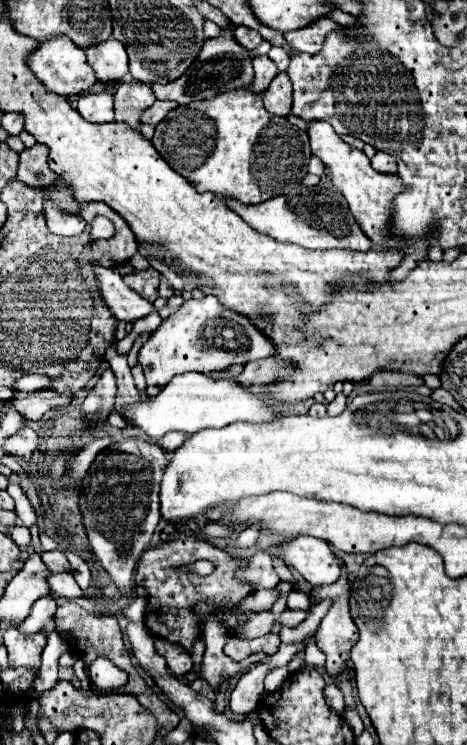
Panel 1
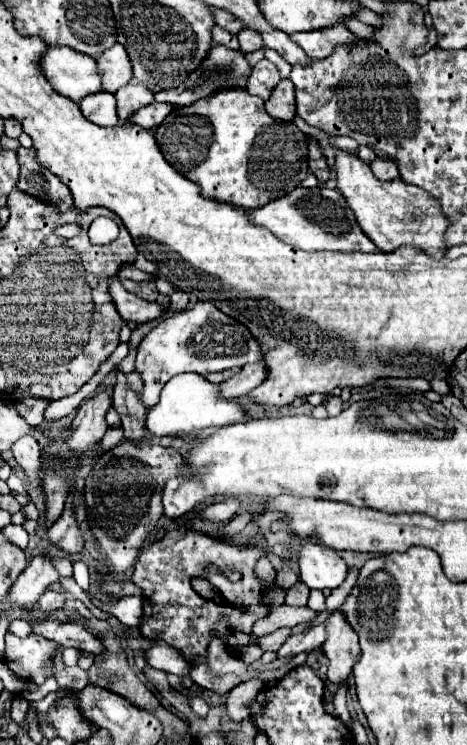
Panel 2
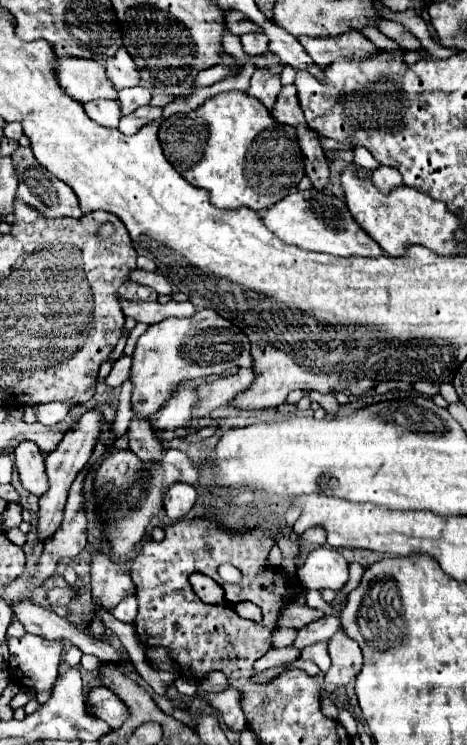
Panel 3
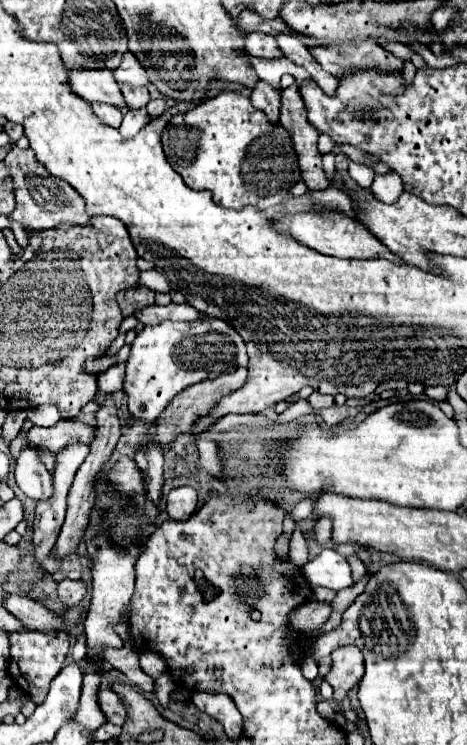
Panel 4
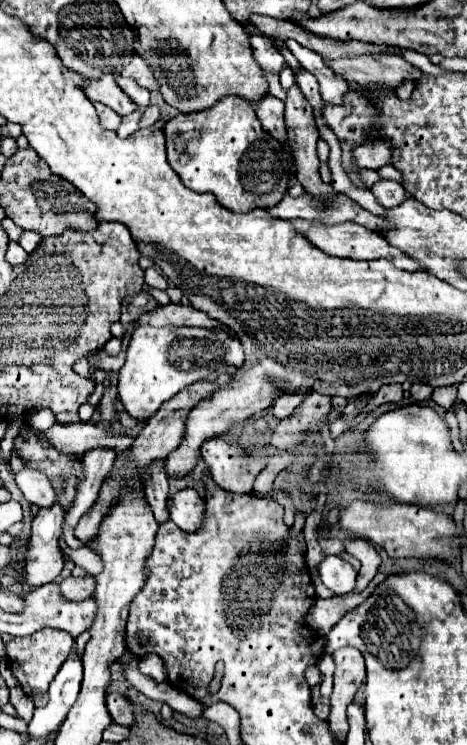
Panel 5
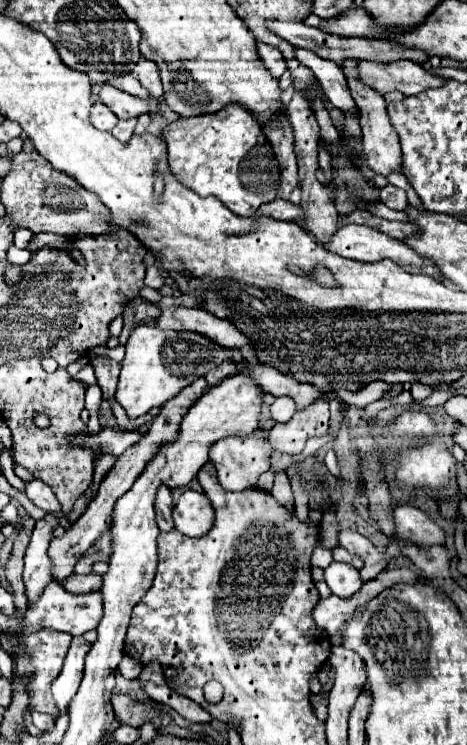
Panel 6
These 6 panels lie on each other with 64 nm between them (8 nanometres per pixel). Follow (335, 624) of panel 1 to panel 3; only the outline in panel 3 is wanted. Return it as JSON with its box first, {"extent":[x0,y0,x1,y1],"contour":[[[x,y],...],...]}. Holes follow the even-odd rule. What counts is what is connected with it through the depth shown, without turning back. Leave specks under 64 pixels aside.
{"extent":[324,626,362,686],"contour":[[[340,626],[328,642],[328,654],[332,658],[332,666],[324,674],[324,680],[328,684],[346,686],[356,676],[356,670],[360,670],[362,664],[360,646],[356,644],[356,640],[346,636],[344,628]]]}

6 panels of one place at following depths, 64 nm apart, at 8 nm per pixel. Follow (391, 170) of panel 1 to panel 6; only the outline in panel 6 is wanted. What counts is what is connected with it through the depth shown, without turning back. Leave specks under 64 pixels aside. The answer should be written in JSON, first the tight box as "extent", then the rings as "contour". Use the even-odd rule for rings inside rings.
{"extent":[378,184,408,210],"contour":[[[386,184],[384,188],[378,188],[378,194],[380,194],[380,200],[392,210],[404,210],[404,204],[408,204],[406,192],[402,188],[392,186],[392,184]]]}

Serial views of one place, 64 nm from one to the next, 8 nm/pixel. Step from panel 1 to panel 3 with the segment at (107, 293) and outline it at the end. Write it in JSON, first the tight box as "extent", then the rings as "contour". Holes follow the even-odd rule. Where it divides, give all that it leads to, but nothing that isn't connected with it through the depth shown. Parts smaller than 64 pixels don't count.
{"extent":[120,298,196,324],"contour":[[[120,298],[120,306],[126,318],[134,318],[136,322],[144,324],[156,324],[170,316],[192,316],[196,312],[194,304],[190,304],[190,301],[178,304],[172,300],[168,304],[160,304],[160,302],[134,302]]]}

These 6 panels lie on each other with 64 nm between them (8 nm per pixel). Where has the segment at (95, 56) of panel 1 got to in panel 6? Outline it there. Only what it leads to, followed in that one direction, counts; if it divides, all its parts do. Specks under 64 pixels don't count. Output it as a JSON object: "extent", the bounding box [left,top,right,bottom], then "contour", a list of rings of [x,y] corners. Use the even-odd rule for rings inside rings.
{"extent":[134,58,162,98],"contour":[[[140,58],[140,62],[136,62],[134,66],[136,72],[136,80],[140,80],[140,84],[150,92],[150,96],[158,98],[162,96],[162,82],[158,76],[158,66],[152,60]]]}

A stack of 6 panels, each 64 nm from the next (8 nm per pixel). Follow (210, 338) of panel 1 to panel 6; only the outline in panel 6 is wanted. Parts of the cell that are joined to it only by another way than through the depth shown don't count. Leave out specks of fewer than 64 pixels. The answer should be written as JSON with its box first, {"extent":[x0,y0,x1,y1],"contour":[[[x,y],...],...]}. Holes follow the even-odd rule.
{"extent":[116,324,242,418],"contour":[[[142,324],[130,334],[126,342],[126,356],[122,360],[116,402],[126,410],[130,418],[144,416],[152,408],[158,408],[176,396],[196,378],[206,376],[210,370],[218,368],[222,362],[234,362],[240,366],[242,354],[236,348],[224,348],[198,332],[160,330],[152,324]]]}

